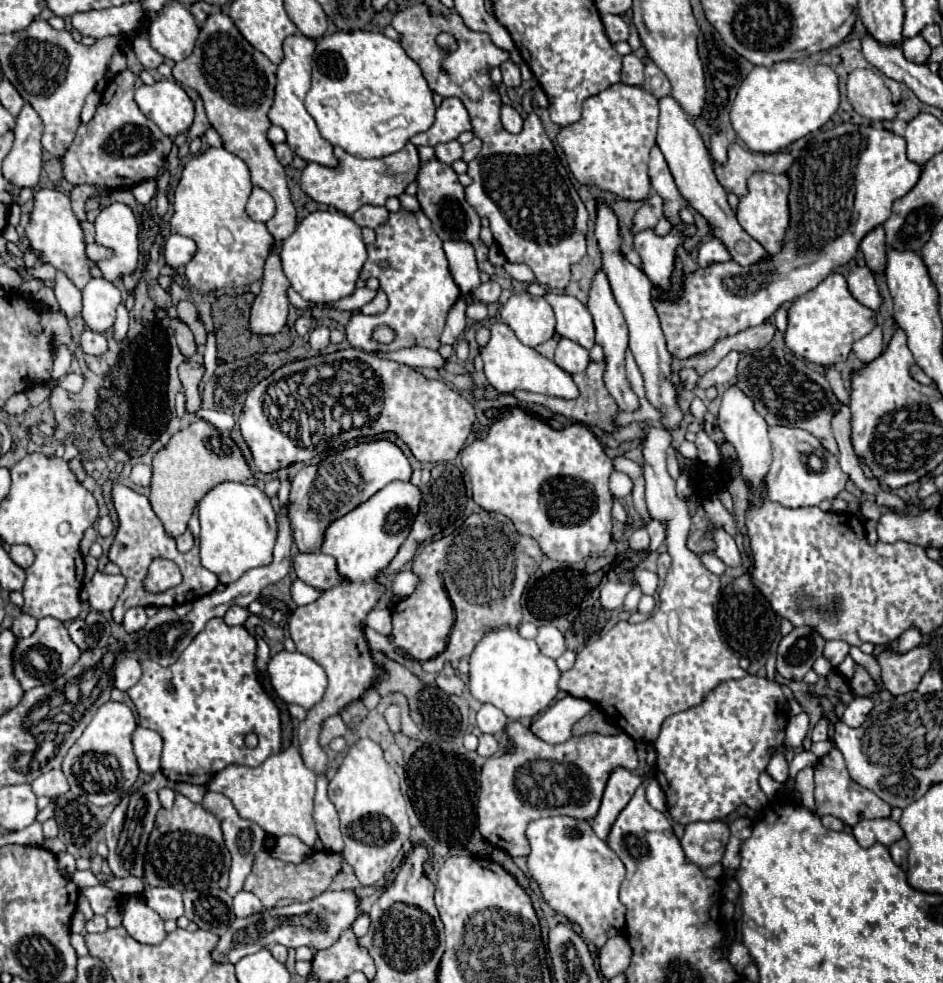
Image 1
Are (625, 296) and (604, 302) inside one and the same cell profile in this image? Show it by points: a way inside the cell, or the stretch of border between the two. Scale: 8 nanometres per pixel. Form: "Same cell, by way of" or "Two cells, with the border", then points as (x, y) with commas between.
Two cells, with the border (602, 268), (606, 272), (606, 276), (608, 276), (614, 298), (626, 319), (629, 330), (628, 348)

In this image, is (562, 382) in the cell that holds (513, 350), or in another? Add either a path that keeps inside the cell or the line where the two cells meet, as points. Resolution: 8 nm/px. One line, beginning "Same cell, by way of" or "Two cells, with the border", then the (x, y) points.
Same cell, by way of (551, 370)

